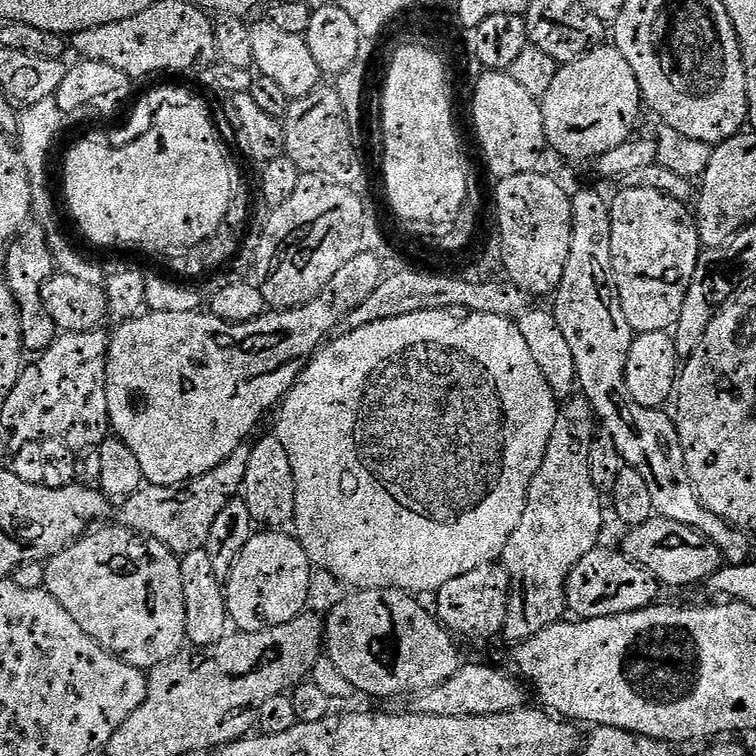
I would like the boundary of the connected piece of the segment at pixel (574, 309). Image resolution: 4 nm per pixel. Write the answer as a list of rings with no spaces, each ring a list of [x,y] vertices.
[[[587,188],[579,190],[571,199],[573,232],[570,252],[564,276],[554,295],[552,311],[572,352],[577,385],[602,426],[604,422],[609,434],[607,437],[621,461],[633,466],[646,463],[647,473],[653,482],[650,487],[653,513],[658,518],[676,521],[700,532],[718,547],[727,565],[745,564],[752,556],[751,537],[744,530],[710,513],[700,503],[695,491],[688,485],[687,477],[682,475],[681,451],[675,427],[652,428],[653,409],[643,408],[628,396],[625,370],[636,333],[628,324],[619,292],[612,283],[610,257],[614,216],[610,214],[605,200]]]

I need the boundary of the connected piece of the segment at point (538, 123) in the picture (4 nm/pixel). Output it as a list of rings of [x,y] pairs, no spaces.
[[[484,70],[480,74],[472,92],[472,126],[487,172],[493,181],[498,181],[535,171],[539,167],[538,157],[547,147],[539,101],[528,94],[507,71]]]

